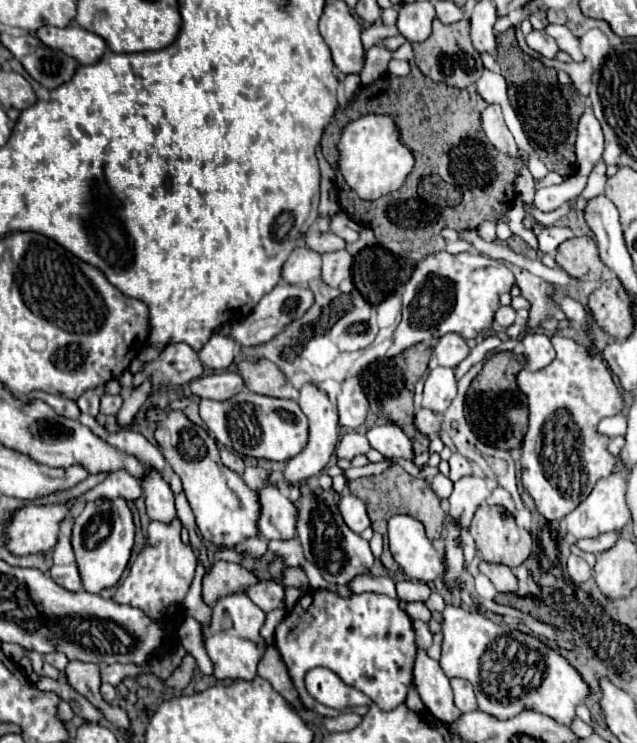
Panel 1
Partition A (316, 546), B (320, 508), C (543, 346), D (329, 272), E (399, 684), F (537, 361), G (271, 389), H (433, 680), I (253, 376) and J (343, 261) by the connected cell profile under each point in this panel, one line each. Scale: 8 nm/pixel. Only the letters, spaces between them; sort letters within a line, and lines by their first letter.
A B
C F
D J
E
G I
H

